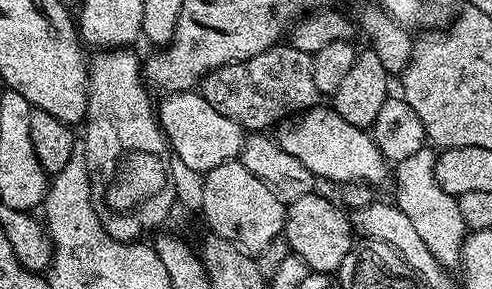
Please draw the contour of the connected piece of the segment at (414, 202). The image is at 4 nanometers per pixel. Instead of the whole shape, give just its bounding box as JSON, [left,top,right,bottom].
[394,146,466,270]

